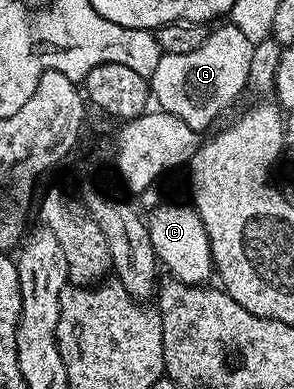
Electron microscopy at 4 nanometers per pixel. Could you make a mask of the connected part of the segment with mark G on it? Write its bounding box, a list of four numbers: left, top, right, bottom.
[148,24,255,131]

